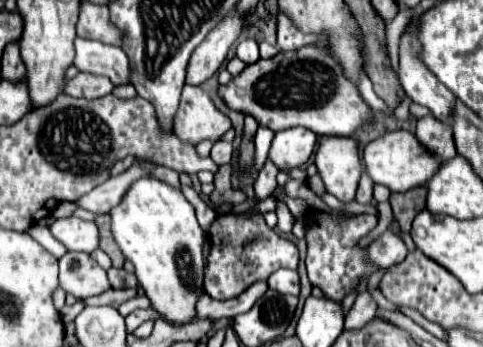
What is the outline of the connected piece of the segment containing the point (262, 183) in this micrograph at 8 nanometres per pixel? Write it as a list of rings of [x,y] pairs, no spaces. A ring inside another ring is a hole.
[[[267,162],[267,164],[263,166],[263,170],[259,172],[259,178],[257,178],[255,186],[253,186],[255,196],[257,196],[259,200],[269,198],[269,196],[275,192],[275,188],[277,188],[275,174],[277,174],[277,172],[279,172],[279,170],[275,168],[275,164],[273,164],[273,162]]]

